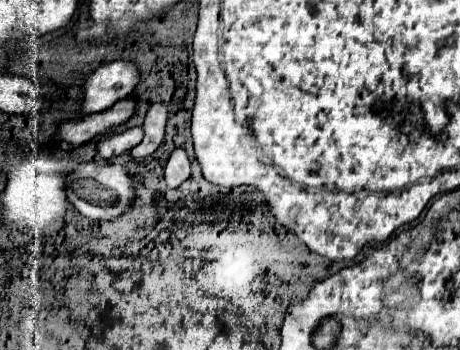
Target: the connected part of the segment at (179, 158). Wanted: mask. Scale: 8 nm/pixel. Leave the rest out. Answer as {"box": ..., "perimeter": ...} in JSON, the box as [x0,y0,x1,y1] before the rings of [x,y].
{"box":[165,149,189,187],"perimeter":[[[175,149],[165,167],[165,181],[169,187],[179,187],[189,179],[189,159],[183,149]]]}

